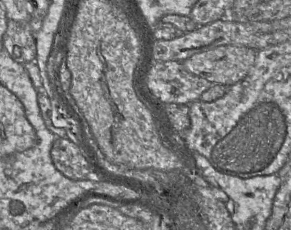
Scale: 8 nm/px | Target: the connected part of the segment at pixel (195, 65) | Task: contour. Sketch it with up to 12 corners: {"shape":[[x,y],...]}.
{"shape":[[219,46],[182,61],[184,68],[227,87],[252,68],[256,51]]}

